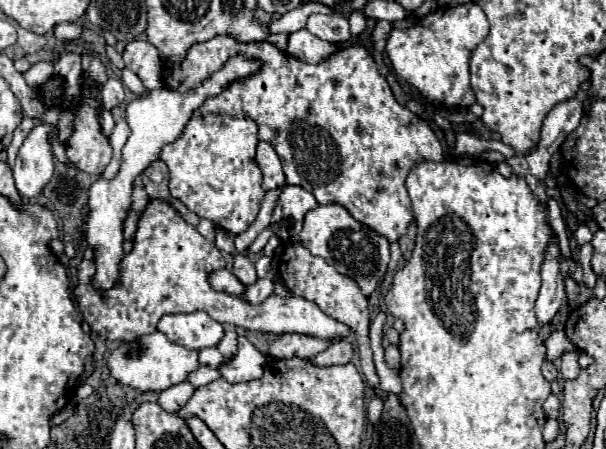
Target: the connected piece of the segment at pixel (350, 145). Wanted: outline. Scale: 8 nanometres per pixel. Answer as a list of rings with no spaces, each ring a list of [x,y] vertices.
[[[216,36],[204,44],[194,44],[188,50],[188,56],[180,68],[172,70],[164,66],[162,80],[168,88],[186,92],[198,86],[218,68],[222,68],[224,62],[238,52],[246,52],[250,58],[262,60],[264,62],[262,70],[252,78],[234,82],[222,94],[208,98],[202,104],[202,108],[196,112],[196,116],[216,112],[216,114],[236,116],[236,118],[252,118],[258,124],[258,138],[272,144],[274,150],[278,152],[284,166],[286,184],[296,184],[304,188],[310,184],[318,204],[340,204],[358,222],[386,236],[388,242],[398,240],[414,218],[404,180],[420,160],[440,162],[442,146],[436,140],[432,128],[422,118],[418,118],[408,108],[396,102],[386,78],[380,76],[368,50],[364,46],[350,46],[338,50],[336,54],[332,54],[328,60],[320,64],[304,64],[292,58],[290,54],[280,52],[268,42],[240,44],[232,36]]]

